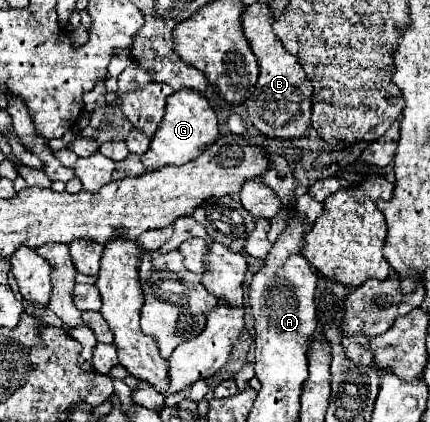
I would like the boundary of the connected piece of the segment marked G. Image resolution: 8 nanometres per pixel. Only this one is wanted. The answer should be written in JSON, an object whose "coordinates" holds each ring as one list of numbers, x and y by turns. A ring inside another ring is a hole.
{"coordinates":[[189,89,175,91,167,99,165,117,151,137,151,147,145,155,141,155,141,163,147,167,147,171,155,171,165,165,185,165,193,161,219,137,217,123,217,115,205,97,199,97,199,93,191,93]]}

